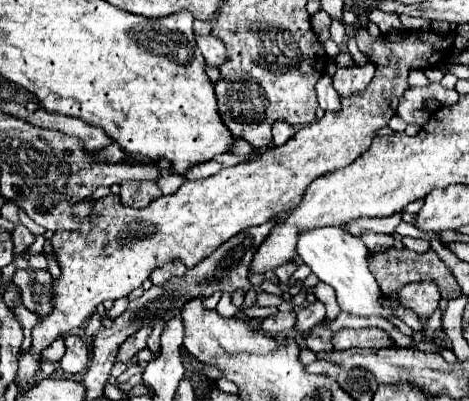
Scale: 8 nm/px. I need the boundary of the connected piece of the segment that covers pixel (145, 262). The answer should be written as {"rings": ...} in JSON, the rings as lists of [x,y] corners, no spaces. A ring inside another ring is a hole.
{"rings":[[[359,29],[355,41],[359,51],[375,65],[373,81],[361,93],[343,97],[337,113],[327,111],[323,119],[301,127],[285,145],[271,145],[267,151],[251,155],[245,163],[221,169],[207,179],[185,181],[177,193],[161,195],[145,209],[123,207],[117,195],[107,195],[95,203],[85,199],[73,207],[75,217],[83,223],[77,231],[57,231],[51,239],[53,251],[59,257],[61,279],[53,281],[53,313],[41,317],[41,323],[31,329],[33,347],[19,355],[17,381],[21,385],[31,381],[39,371],[41,351],[59,335],[69,335],[79,329],[85,319],[95,313],[99,303],[127,297],[149,279],[153,269],[169,261],[179,259],[191,269],[233,235],[265,223],[265,219],[277,211],[295,209],[305,189],[317,177],[351,165],[369,149],[377,129],[387,127],[389,119],[397,113],[399,97],[409,89],[409,71],[425,71],[431,65],[439,65],[453,51],[453,37],[433,31],[403,31],[371,37],[367,29]],[[91,213],[97,215],[95,229],[89,223]]]}

